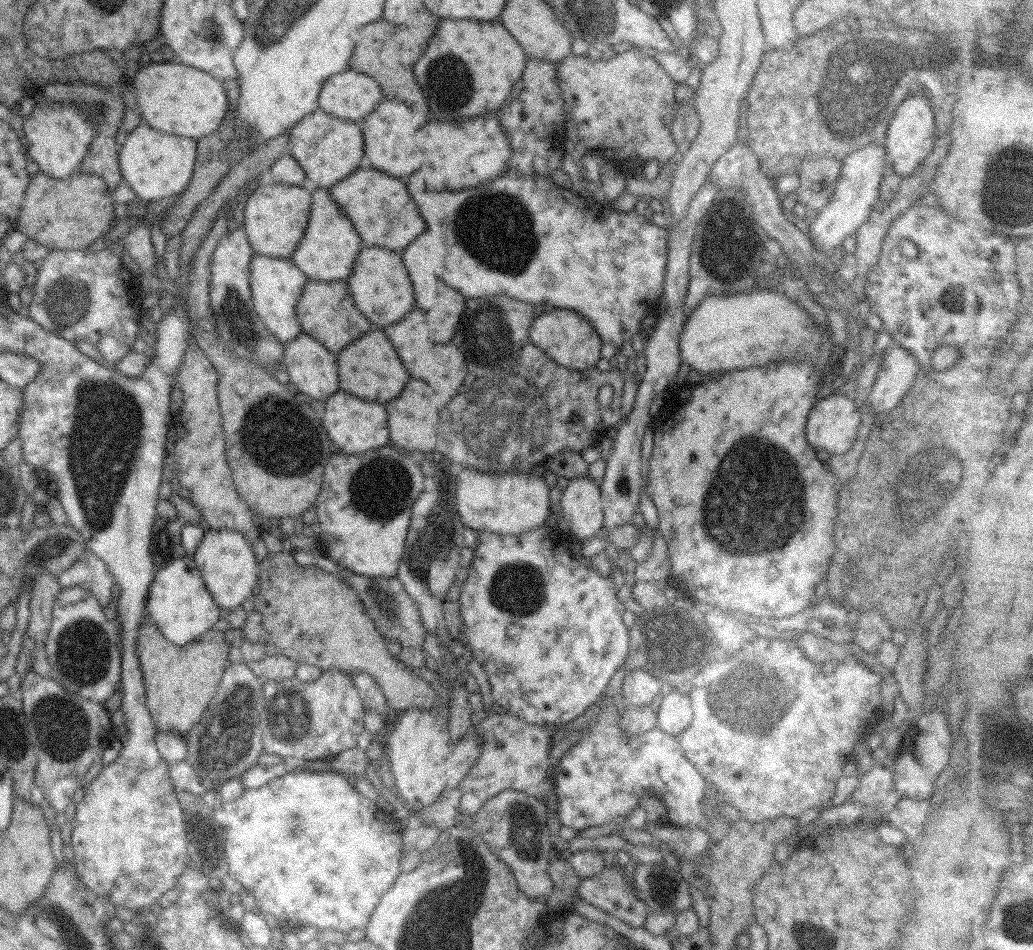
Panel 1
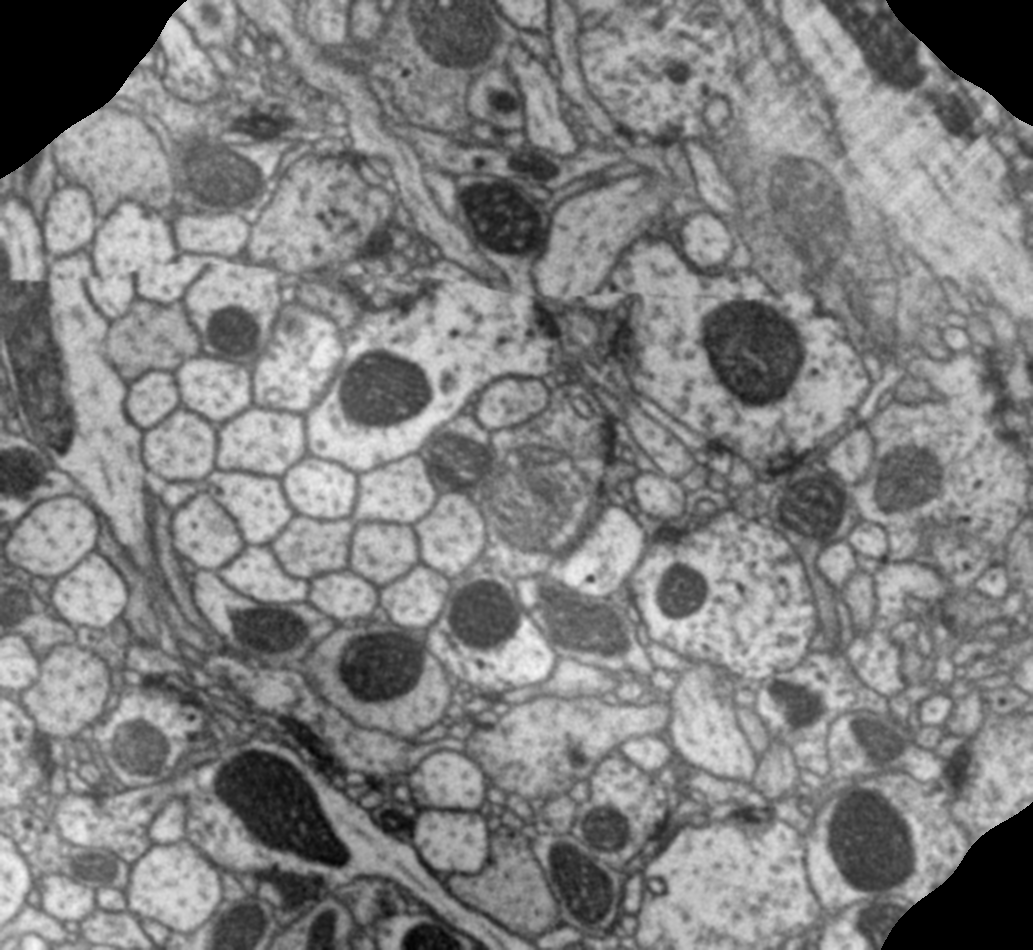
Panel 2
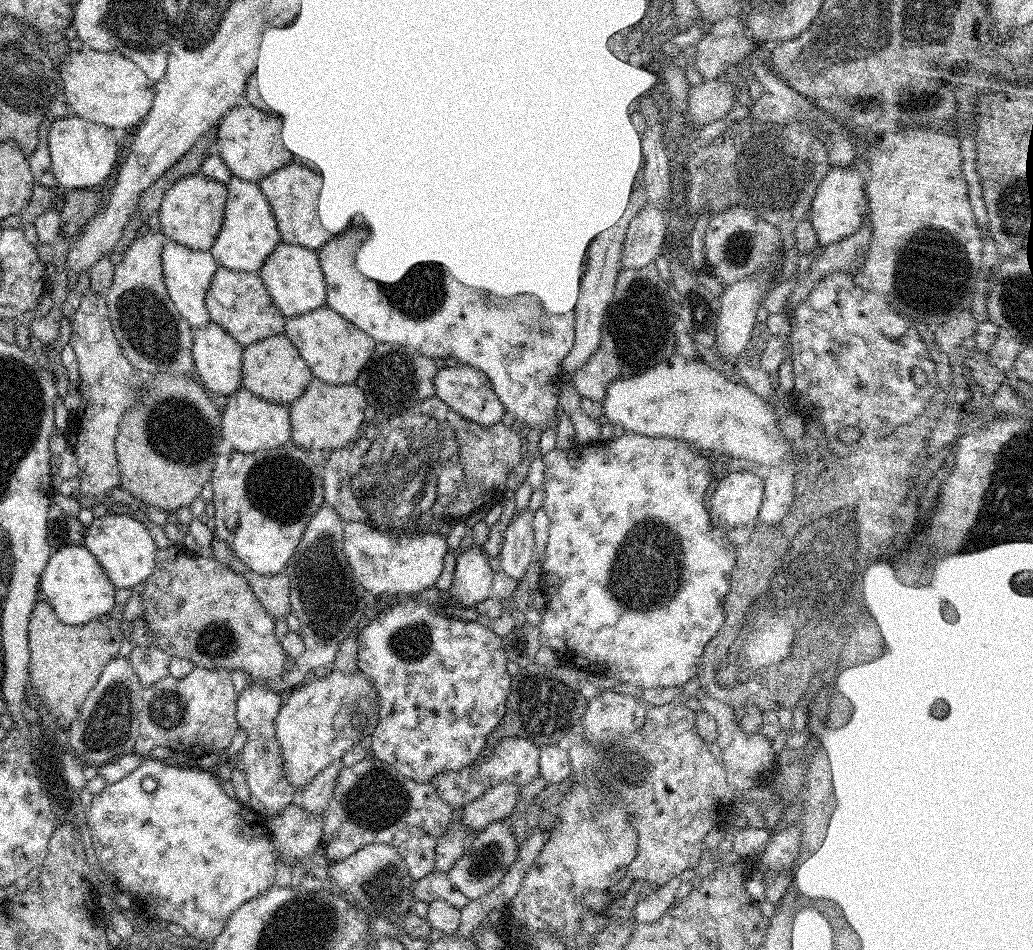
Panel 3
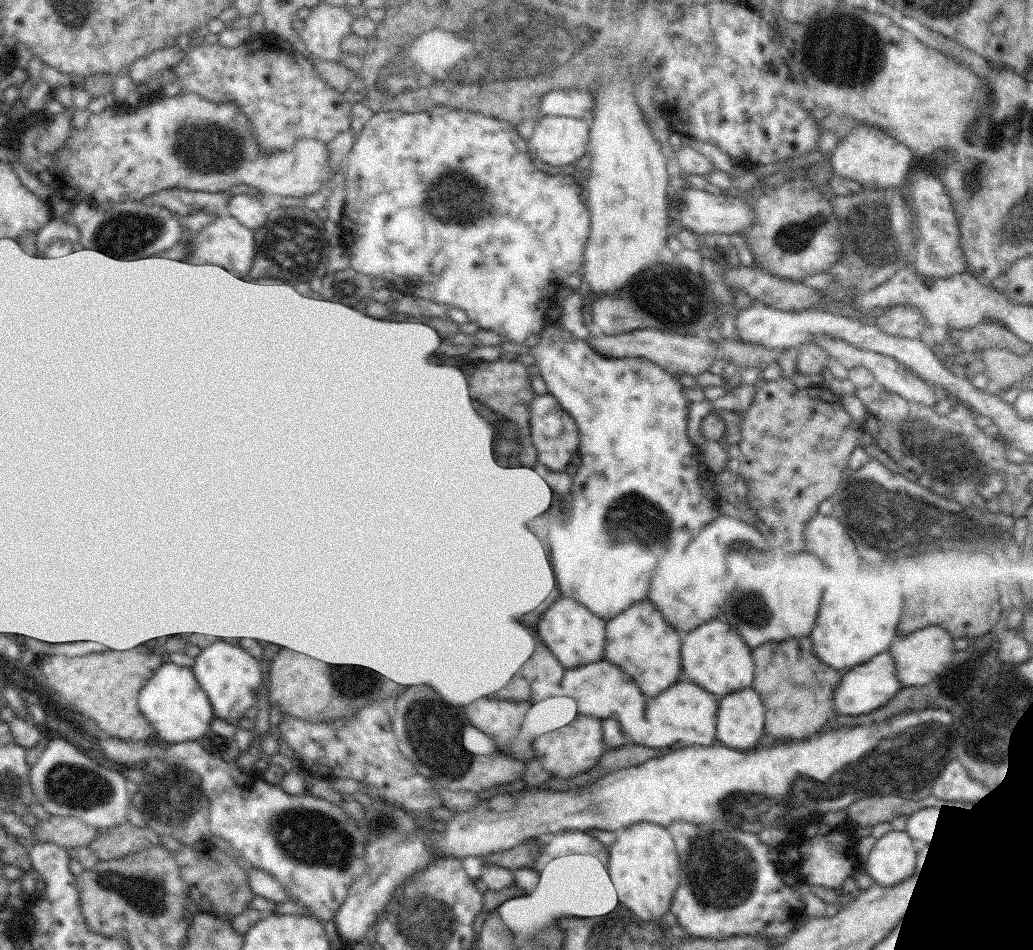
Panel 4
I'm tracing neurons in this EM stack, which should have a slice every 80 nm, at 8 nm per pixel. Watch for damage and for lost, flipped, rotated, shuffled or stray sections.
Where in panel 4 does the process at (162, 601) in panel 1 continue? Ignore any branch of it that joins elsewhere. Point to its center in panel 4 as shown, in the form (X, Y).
(179, 710)

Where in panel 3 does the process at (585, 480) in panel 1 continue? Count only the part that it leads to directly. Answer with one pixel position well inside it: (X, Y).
(472, 583)

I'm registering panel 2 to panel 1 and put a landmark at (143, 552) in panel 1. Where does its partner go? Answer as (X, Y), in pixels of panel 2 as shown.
(385, 844)

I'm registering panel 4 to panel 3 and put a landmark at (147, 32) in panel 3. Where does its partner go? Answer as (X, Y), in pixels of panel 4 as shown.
(713, 856)

